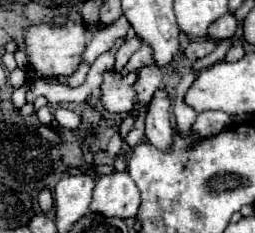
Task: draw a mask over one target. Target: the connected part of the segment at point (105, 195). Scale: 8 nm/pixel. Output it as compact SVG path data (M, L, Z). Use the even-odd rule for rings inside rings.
M129 173L101 175L97 179L93 201L89 205L91 211L101 213L105 217L135 217L139 211L139 189L131 181Z

